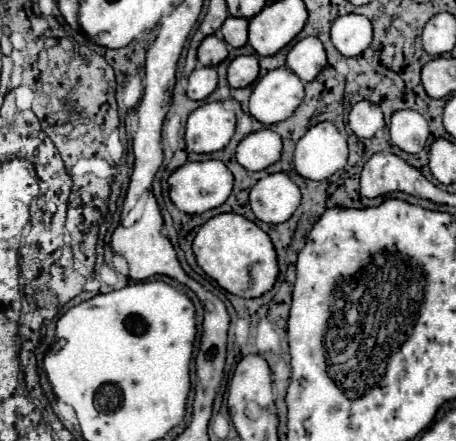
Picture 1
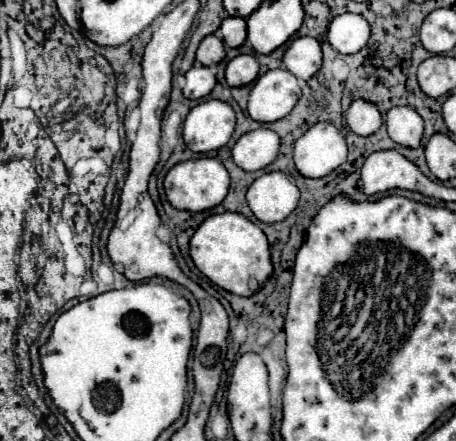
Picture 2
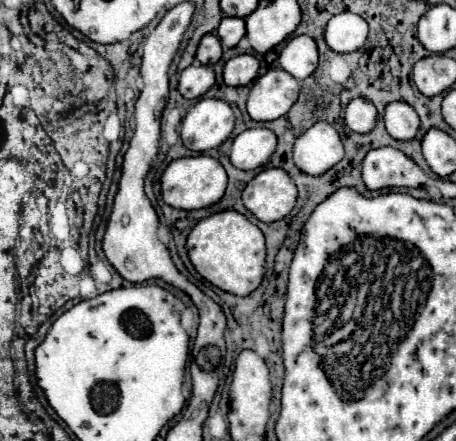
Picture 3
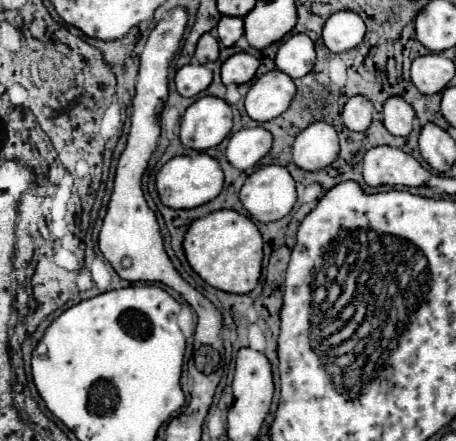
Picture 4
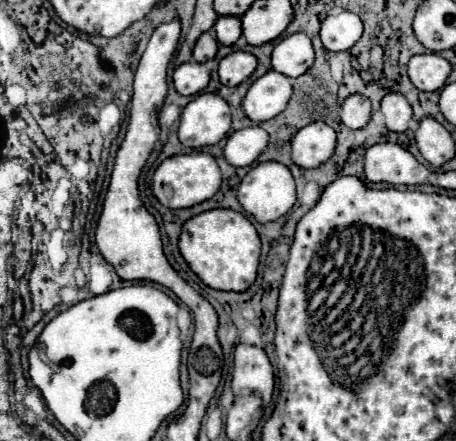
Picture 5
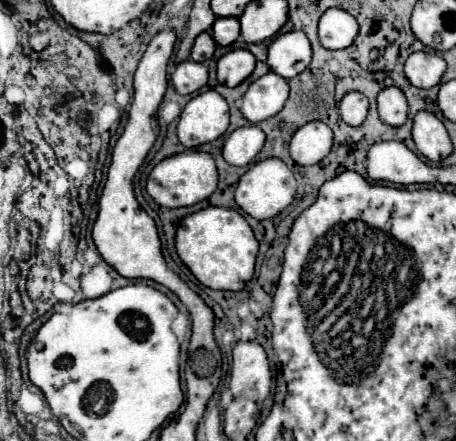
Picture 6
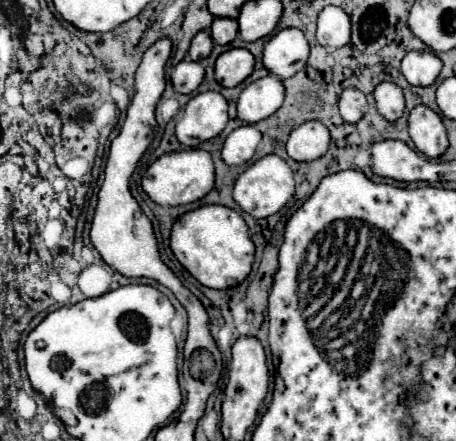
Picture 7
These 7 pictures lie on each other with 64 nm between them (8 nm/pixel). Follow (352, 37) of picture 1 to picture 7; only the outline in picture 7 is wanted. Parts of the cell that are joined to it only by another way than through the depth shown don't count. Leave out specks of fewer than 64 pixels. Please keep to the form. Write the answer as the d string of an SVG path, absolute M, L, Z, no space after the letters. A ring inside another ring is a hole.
M326 6L318 16L316 40L324 48L340 48L350 42L350 18L342 8Z

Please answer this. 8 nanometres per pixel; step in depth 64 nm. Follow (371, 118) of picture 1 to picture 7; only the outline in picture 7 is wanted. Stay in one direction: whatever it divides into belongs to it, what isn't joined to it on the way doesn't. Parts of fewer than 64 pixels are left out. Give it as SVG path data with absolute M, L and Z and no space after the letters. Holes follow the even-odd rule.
M346 88L340 94L338 108L344 122L350 122L350 124L358 122L364 114L364 106L366 106L366 96L362 92L356 92L356 88Z

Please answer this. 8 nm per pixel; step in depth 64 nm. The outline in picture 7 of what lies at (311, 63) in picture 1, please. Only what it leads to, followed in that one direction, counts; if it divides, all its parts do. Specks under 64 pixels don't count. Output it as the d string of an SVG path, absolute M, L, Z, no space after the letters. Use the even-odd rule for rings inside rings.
M284 28L264 44L264 66L270 74L282 80L300 72L306 66L306 60L308 42L298 28Z

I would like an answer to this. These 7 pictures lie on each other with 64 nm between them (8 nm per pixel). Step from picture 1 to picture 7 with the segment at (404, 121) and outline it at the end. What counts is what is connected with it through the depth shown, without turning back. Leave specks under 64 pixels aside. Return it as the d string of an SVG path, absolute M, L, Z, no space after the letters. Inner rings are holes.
M378 84L374 92L374 100L378 112L390 122L398 120L404 112L404 94L396 84Z

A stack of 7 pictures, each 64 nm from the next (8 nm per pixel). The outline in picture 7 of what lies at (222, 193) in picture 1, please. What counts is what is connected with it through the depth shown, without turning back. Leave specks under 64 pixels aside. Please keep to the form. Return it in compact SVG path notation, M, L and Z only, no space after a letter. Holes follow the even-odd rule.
M180 150L180 152L166 152L160 156L142 178L142 188L154 200L162 206L180 206L194 202L202 196L206 196L214 186L214 164L206 150Z

